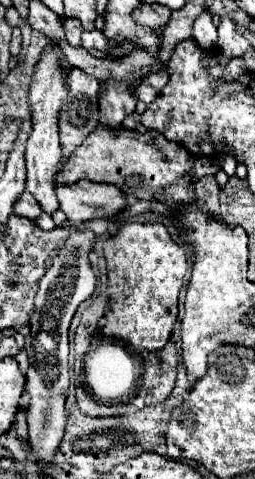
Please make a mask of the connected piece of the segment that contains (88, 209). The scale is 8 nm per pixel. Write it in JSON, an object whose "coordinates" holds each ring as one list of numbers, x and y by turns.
{"coordinates":[[77,180,75,184,55,186,61,210,67,214,67,220,77,226,91,218,111,218,119,214,127,198,113,184,99,184,91,180]]}

